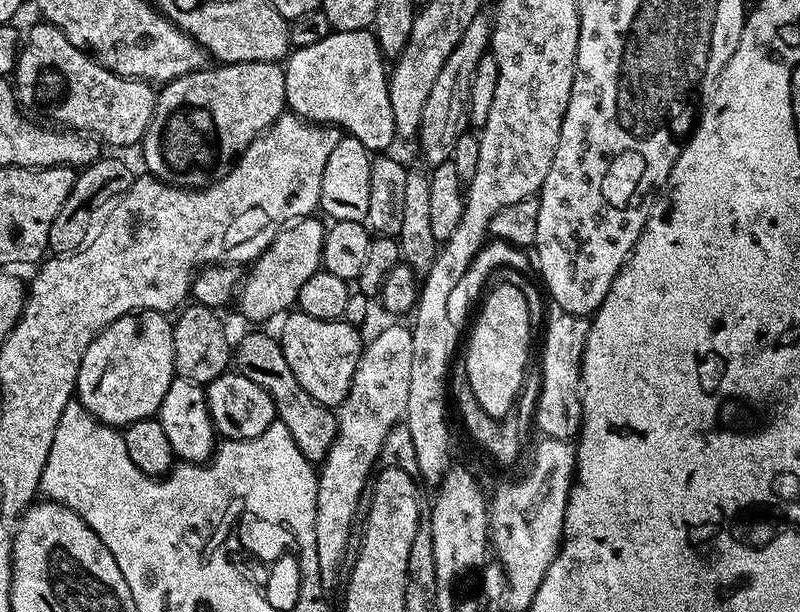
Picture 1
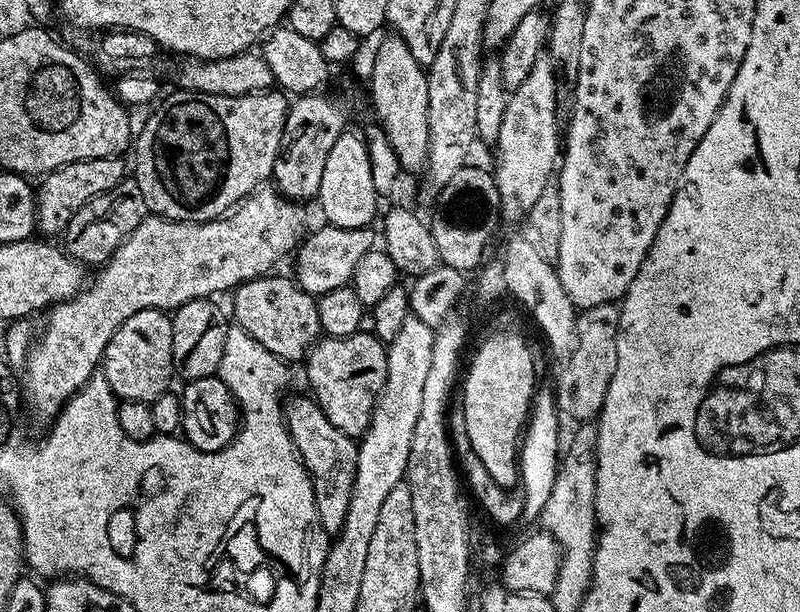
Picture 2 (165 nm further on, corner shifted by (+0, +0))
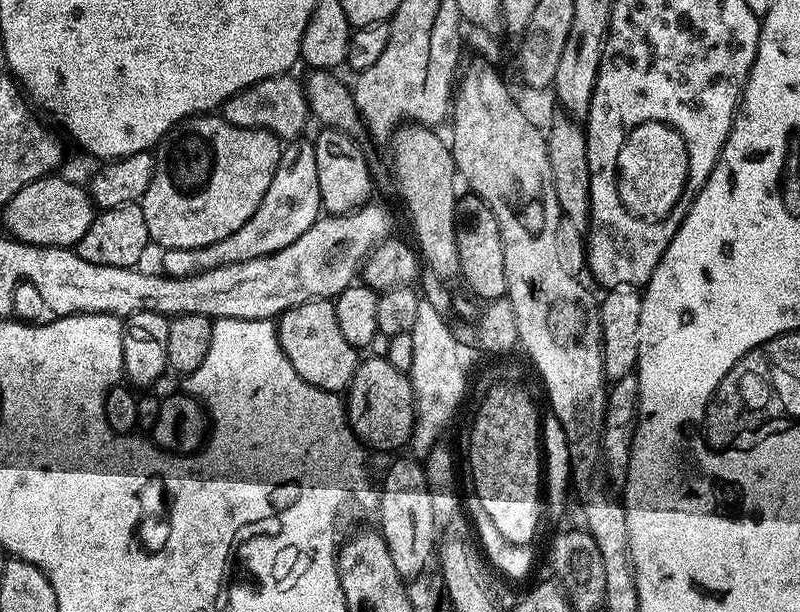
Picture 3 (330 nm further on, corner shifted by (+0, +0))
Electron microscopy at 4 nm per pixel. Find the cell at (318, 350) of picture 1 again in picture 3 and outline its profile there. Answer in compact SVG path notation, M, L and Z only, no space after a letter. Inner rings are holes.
M383 355L361 359L352 384L346 390L346 411L352 433L369 449L381 448L384 452L392 452L403 444L405 447L411 441L412 428L416 425L416 399L411 379L394 370Z

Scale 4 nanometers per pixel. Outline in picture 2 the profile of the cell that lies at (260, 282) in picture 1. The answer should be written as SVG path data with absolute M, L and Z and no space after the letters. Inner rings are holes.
M323 226L317 232L309 231L303 237L302 243L295 249L296 272L294 279L302 290L306 290L311 296L319 298L330 290L338 290L351 285L352 275L362 262L362 258L368 252L373 251L378 236L372 233L371 227L366 228L333 228Z

